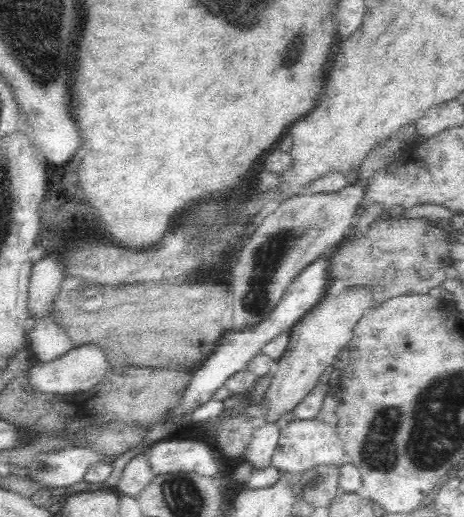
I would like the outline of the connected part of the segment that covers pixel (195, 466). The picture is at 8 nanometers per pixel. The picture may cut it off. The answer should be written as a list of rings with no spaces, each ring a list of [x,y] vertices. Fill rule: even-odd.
[[[162,439],[150,448],[148,465],[154,475],[177,471],[198,470],[200,474],[219,476],[218,463],[210,447],[190,439]]]

